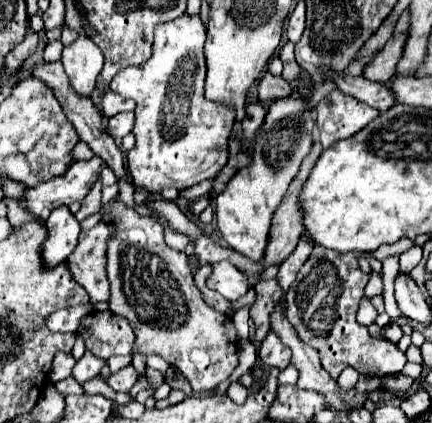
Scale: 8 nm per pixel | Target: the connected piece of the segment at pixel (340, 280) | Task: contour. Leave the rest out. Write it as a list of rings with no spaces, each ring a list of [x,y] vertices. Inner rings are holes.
[[[317,246],[317,248],[313,248],[311,258],[299,270],[295,284],[291,286],[291,292],[287,292],[287,300],[285,300],[287,302],[287,310],[285,310],[287,320],[295,328],[297,336],[319,352],[321,366],[329,372],[331,378],[337,378],[341,374],[341,370],[347,366],[351,366],[359,374],[367,374],[367,376],[393,376],[393,374],[399,374],[407,362],[405,354],[399,352],[399,348],[393,342],[383,340],[383,338],[373,338],[369,334],[369,330],[355,320],[355,312],[359,306],[359,300],[363,298],[363,290],[365,290],[367,282],[369,282],[369,274],[359,270],[355,254],[347,252],[347,254],[339,256],[337,252]]]

